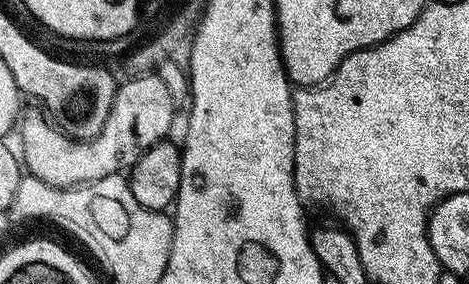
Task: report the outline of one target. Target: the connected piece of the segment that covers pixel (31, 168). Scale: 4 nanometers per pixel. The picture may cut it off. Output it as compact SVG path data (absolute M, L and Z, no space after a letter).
M136 75L128 82L121 84L116 90L116 98L112 104L110 115L102 127L98 136L90 141L77 141L68 136L63 129L57 127L43 112L25 112L18 128L22 133L23 150L25 157L22 162L23 168L31 176L44 181L45 186L53 185L56 189L68 189L79 187L90 181L100 181L104 177L115 177L121 171L131 170L144 152L157 143L165 140L172 129L172 93L168 90L166 82L160 75Z

